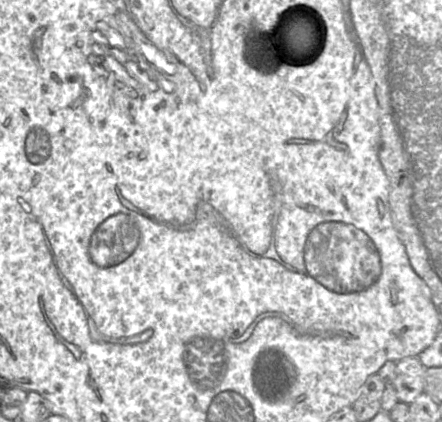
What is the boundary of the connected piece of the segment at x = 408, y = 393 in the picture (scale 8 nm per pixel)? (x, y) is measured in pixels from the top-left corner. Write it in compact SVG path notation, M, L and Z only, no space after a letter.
M418 357L396 361L394 388L399 402L411 404L425 388L425 366Z

